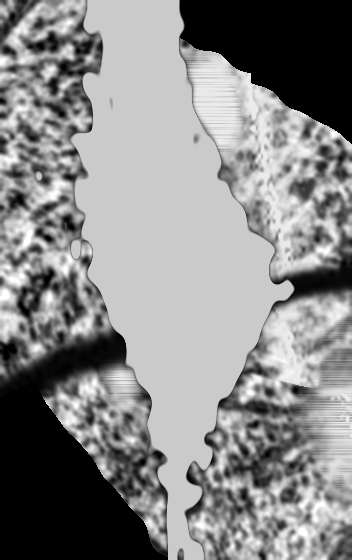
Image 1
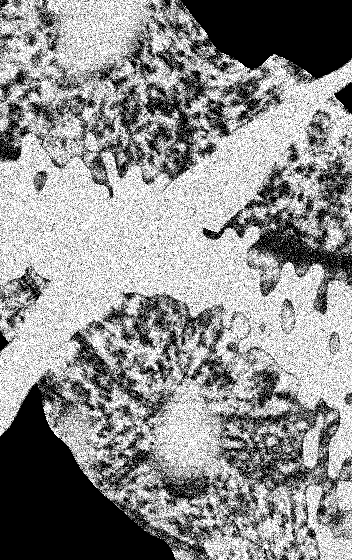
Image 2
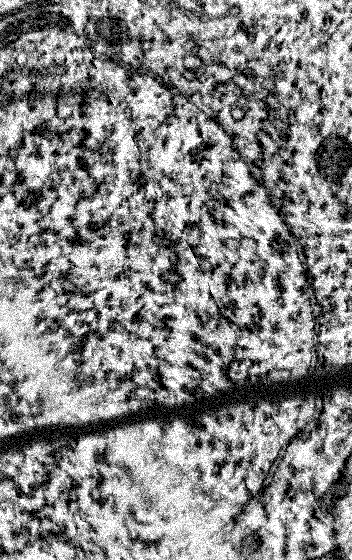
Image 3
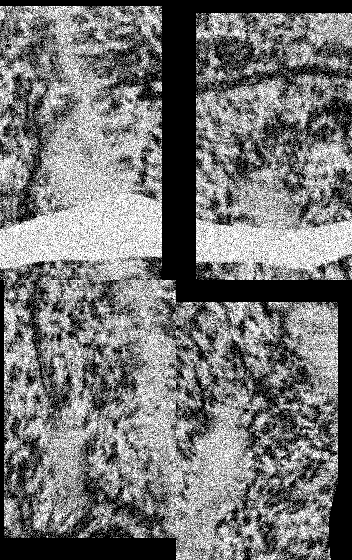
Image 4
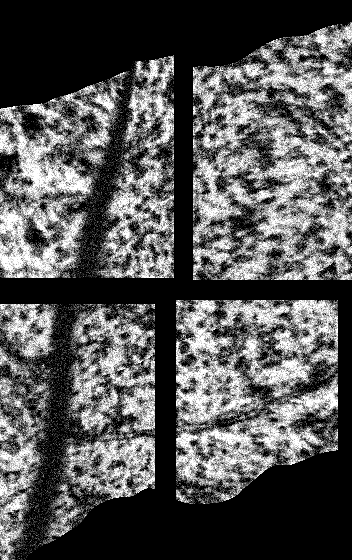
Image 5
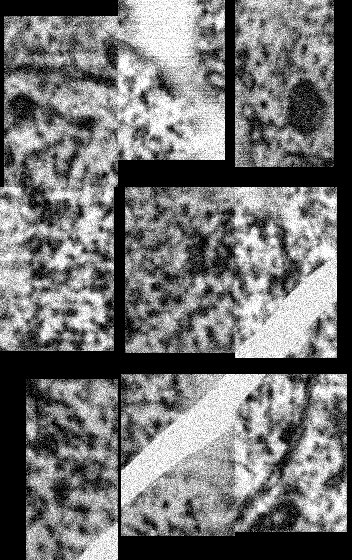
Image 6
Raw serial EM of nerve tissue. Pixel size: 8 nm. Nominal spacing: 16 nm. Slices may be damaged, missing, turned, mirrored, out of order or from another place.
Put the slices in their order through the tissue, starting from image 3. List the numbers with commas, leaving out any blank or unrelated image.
3, 2, 4, 1, 5, 6

